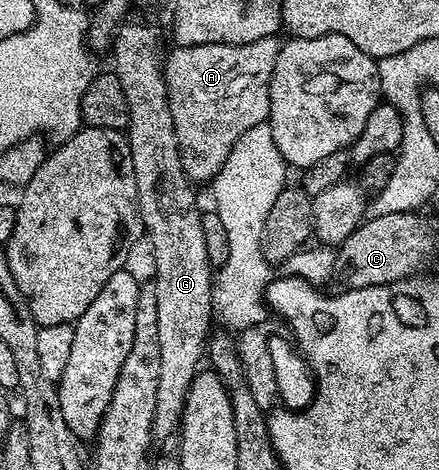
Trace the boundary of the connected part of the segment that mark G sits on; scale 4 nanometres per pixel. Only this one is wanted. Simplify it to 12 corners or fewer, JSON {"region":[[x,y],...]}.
{"region":[[125,21],[110,50],[156,257],[162,365],[152,436],[181,429],[214,311],[160,34]]}

